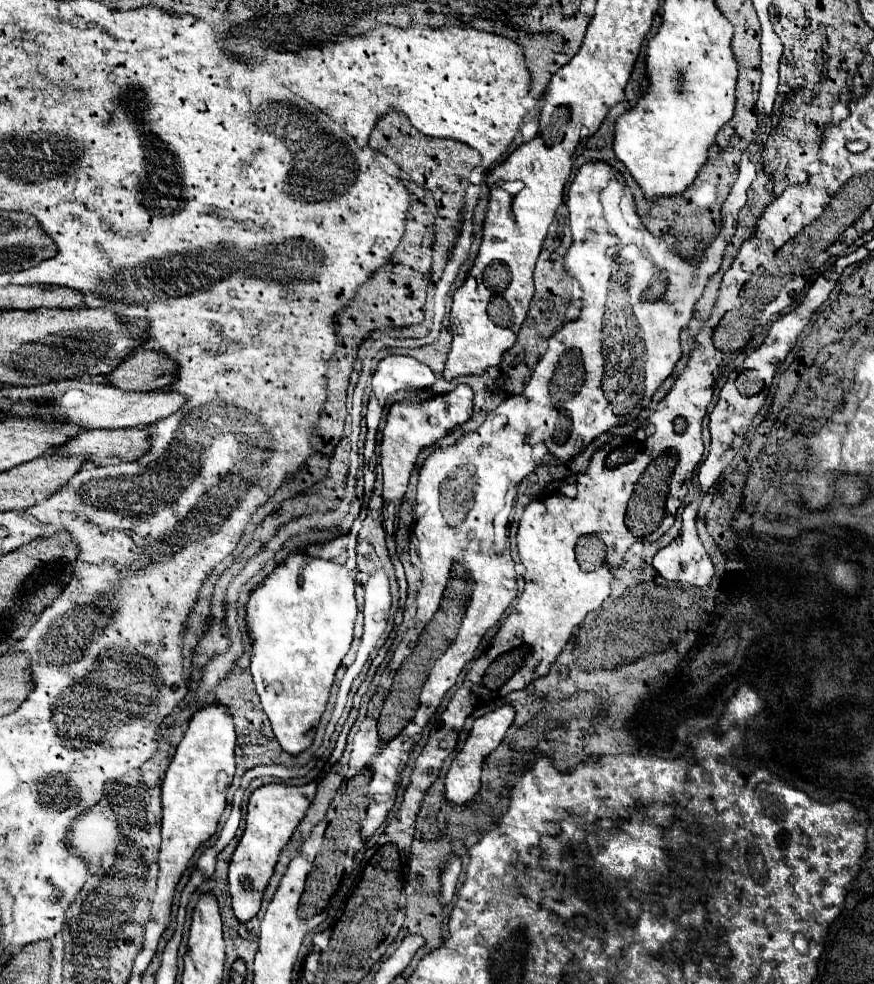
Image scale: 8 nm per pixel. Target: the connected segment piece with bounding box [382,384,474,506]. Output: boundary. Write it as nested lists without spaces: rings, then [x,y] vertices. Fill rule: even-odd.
[[[460,384],[456,390],[428,398],[426,402],[414,404],[414,402],[400,402],[394,404],[388,412],[384,436],[382,436],[382,472],[384,472],[384,504],[400,506],[408,488],[410,472],[414,470],[414,464],[418,460],[418,454],[450,434],[454,428],[470,420],[474,412],[474,392],[470,386]]]

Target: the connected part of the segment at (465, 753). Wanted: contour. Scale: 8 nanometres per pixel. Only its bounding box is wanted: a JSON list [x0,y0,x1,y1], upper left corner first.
[444,706,516,800]

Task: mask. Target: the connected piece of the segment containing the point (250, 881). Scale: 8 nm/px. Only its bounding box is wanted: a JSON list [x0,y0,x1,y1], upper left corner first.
[228,784,316,922]

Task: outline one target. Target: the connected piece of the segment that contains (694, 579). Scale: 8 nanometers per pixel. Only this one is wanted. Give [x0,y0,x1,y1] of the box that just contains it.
[652,502,714,586]

